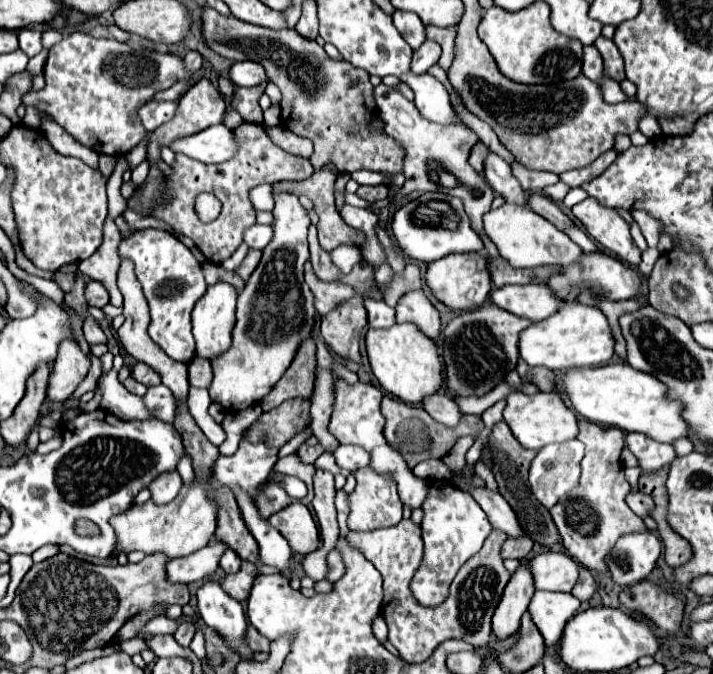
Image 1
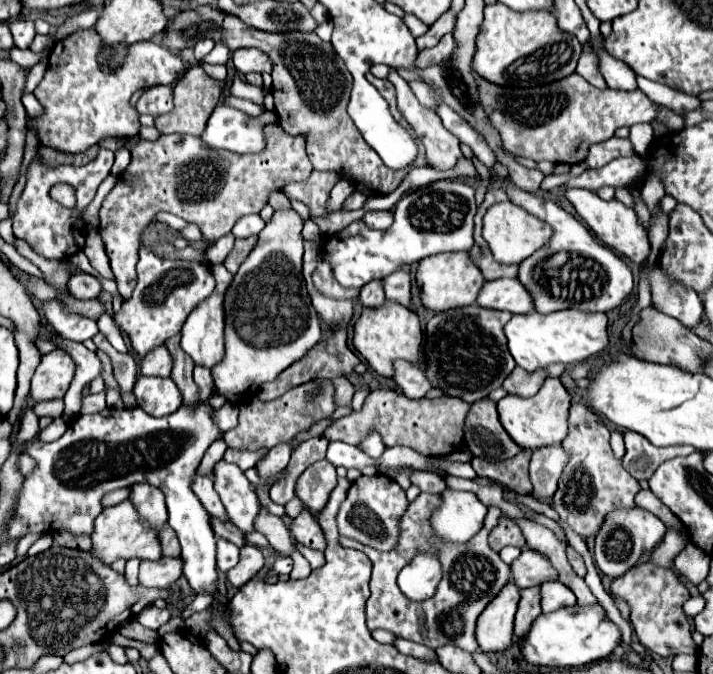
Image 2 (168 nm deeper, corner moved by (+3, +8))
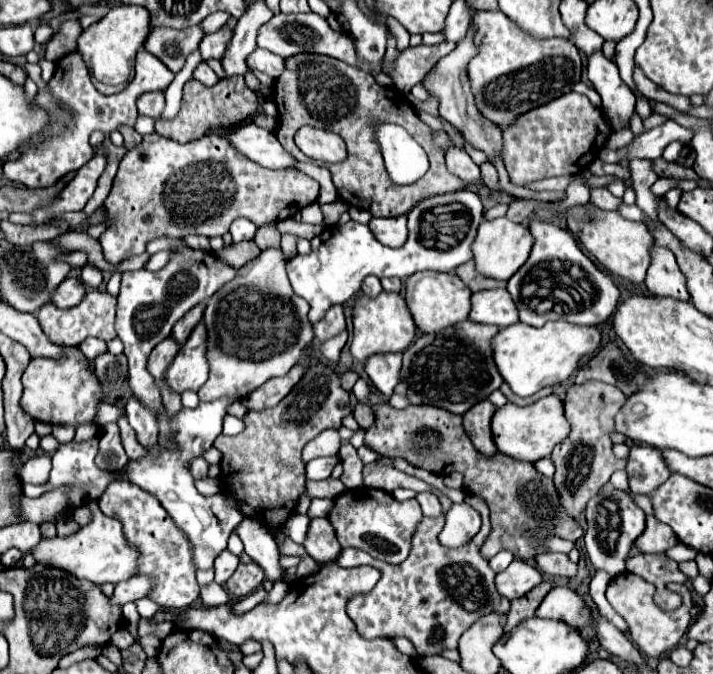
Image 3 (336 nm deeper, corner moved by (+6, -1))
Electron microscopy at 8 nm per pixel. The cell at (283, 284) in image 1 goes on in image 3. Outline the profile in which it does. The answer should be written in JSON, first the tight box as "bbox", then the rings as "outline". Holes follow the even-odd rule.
{"bbox":[199,248,313,402],"outline":[[[267,248],[209,298],[203,318],[209,326],[207,360],[211,372],[199,390],[201,402],[213,402],[221,396],[245,398],[269,378],[285,376],[313,342],[313,326],[307,316],[309,304],[293,294],[285,266],[283,250]]]}

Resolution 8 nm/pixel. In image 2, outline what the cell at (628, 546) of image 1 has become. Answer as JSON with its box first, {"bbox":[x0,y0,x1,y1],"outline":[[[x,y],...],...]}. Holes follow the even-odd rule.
{"bbox":[594,507,666,579],"outline":[[[640,507],[634,509],[616,509],[612,513],[608,513],[596,533],[596,543],[594,543],[594,561],[598,565],[598,569],[610,577],[616,579],[620,577],[624,571],[632,569],[642,555],[650,553],[664,537],[666,527],[660,519],[656,519],[650,511],[644,511]]]}

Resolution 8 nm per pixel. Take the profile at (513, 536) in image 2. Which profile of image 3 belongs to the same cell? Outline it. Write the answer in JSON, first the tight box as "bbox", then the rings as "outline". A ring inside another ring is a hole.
{"bbox":[365,404,583,560],"outline":[[[375,404],[371,408],[375,412],[375,424],[365,434],[367,448],[389,458],[403,458],[417,468],[425,468],[439,476],[461,472],[465,474],[463,488],[469,494],[485,498],[491,508],[491,534],[481,546],[483,558],[491,560],[501,550],[509,550],[515,558],[521,560],[535,558],[539,554],[539,548],[527,536],[529,530],[543,532],[543,536],[555,534],[571,542],[579,540],[579,536],[583,534],[581,526],[575,520],[567,518],[565,510],[561,508],[553,480],[543,478],[529,462],[515,460],[505,454],[497,454],[495,458],[481,456],[471,446],[459,414],[435,406],[409,406],[397,410],[389,404]],[[425,432],[431,432],[431,444],[421,446],[419,442],[415,442],[415,438],[417,434]]]}

